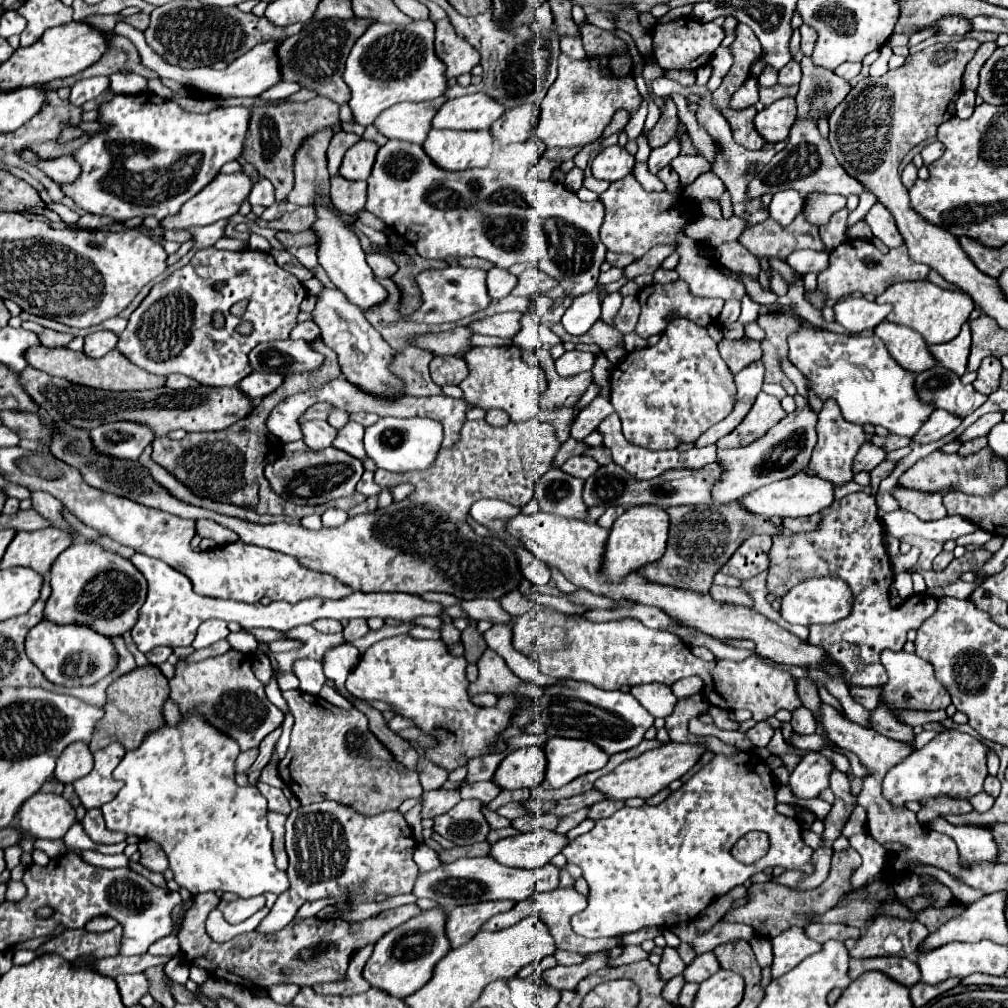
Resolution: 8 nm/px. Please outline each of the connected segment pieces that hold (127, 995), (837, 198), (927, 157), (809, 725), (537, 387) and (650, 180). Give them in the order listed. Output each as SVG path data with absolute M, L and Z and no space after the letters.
M145 973L119 975L115 981L117 981L117 987L119 987L119 993L123 997L123 1005L125 1007L137 1005L139 999L143 995L147 995L147 991L149 991L149 981L147 981Z
M811 193L807 195L807 205L803 209L807 221L813 225L823 225L831 219L831 215L845 207L845 197L841 195L825 195L825 193Z
M933 141L933 143L929 143L929 145L927 145L927 147L921 151L925 165L931 165L931 163L935 163L937 159L941 159L943 151L945 151L943 143L939 143L939 141Z
M797 709L793 711L793 719L791 719L791 727L793 727L793 733L795 735L813 735L817 731L817 725L815 725L815 717L809 709Z
M515 345L507 347L473 347L465 355L467 367L471 373L459 383L465 401L481 409L505 409L511 415L511 421L527 421L539 411L545 411L539 405L539 397L547 391L547 379L539 365L537 355L531 349L521 349Z
M637 163L633 169L633 175L643 185L643 189L647 189L647 191L663 191L665 189L663 181L657 175L651 175L647 171L647 163Z

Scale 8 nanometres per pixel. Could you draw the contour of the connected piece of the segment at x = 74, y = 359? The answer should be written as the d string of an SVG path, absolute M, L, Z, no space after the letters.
M37 345L35 349L27 349L27 363L35 369L41 369L49 375L55 377L63 377L75 385L87 385L91 389L107 389L107 391L143 391L143 389L155 389L161 387L165 383L163 377L147 373L143 369L139 369L137 365L133 365L127 357L123 357L117 349L109 351L107 355L103 355L101 359L89 359L85 353L81 351L71 351L67 347L43 347Z

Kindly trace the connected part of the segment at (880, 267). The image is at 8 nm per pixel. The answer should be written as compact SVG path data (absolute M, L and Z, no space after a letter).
M847 239L841 243L831 255L829 255L829 267L819 273L819 289L827 293L831 299L841 299L845 293L859 291L859 293L873 293L881 295L889 285L899 283L899 281L917 281L925 279L929 273L929 267L923 263L911 261L907 247L895 247L889 253L881 253L871 241L863 239Z

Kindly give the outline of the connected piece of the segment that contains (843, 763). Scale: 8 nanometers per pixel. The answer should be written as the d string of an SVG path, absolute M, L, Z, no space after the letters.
M825 747L825 749L822 749L821 753L823 753L823 755L825 755L825 757L827 757L830 761L832 761L833 765L835 765L835 767L839 771L841 771L845 774L849 773L851 766L850 766L849 760L847 759L846 756L835 753L827 747Z

